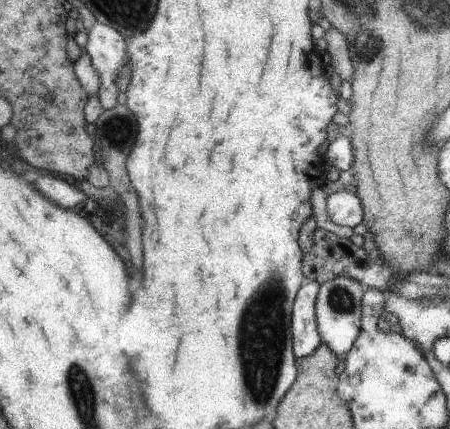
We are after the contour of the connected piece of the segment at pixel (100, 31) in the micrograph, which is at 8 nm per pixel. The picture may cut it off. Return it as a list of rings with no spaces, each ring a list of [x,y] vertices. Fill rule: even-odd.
[[[98,22],[86,32],[84,51],[101,77],[97,96],[103,110],[117,104],[117,89],[113,80],[127,62],[126,40],[112,27]]]

